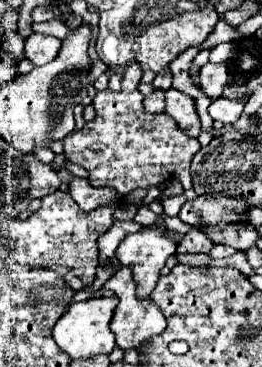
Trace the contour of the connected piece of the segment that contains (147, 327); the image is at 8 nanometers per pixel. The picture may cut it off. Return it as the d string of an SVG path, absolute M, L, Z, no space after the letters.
M127 266L121 268L102 287L107 288L107 290L113 290L119 296L119 306L117 306L115 316L113 316L113 322L111 322L111 332L117 338L117 346L121 346L123 350L139 348L147 338L157 336L157 334L161 334L165 330L167 322L165 322L163 312L157 308L157 304L153 304L151 298L143 298L143 300L137 298L137 284L133 280L131 268L127 268Z

